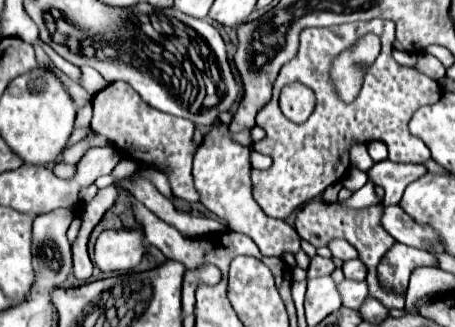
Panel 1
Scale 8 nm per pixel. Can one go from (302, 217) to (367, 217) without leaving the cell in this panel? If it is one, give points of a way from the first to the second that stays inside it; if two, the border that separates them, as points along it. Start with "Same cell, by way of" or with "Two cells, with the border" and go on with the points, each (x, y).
Same cell, by way of (321, 229), (346, 213)

